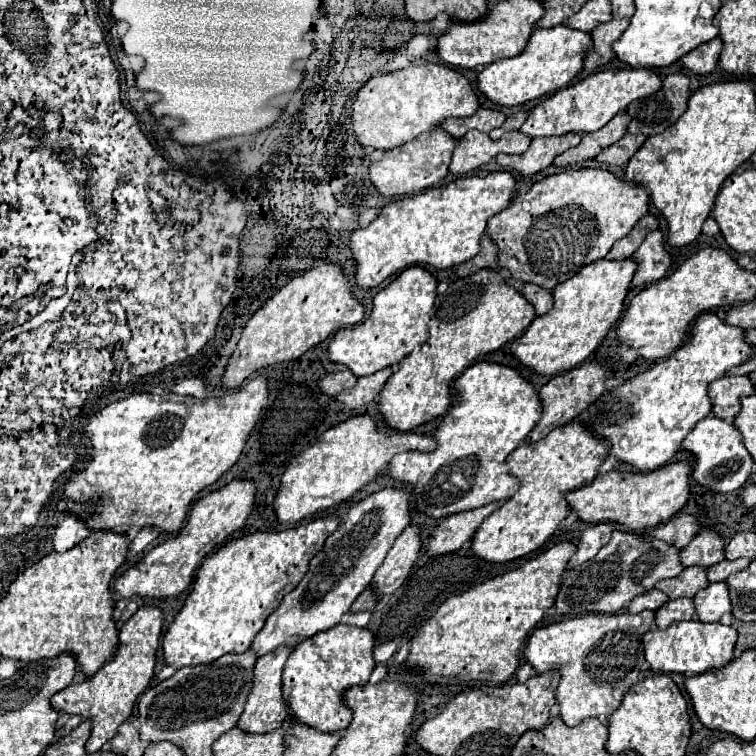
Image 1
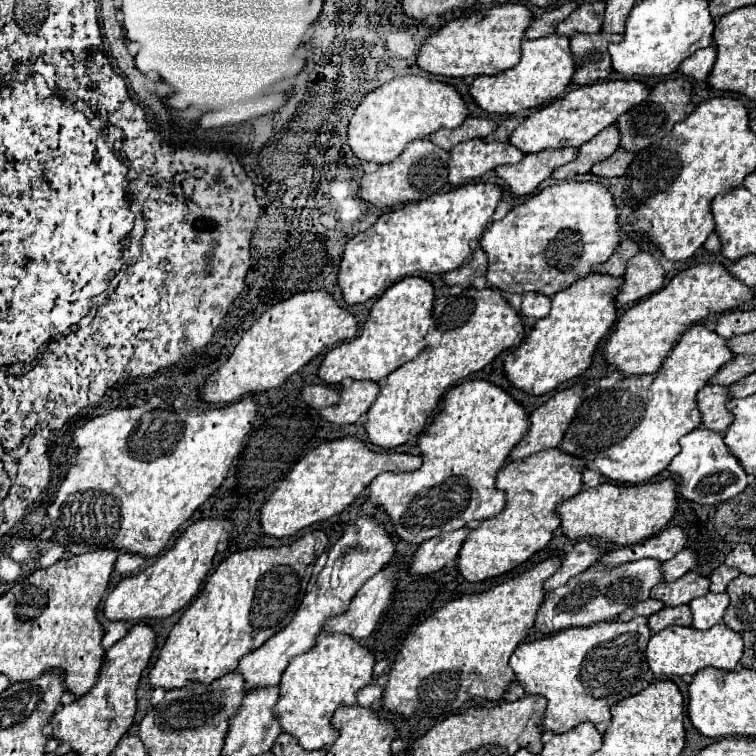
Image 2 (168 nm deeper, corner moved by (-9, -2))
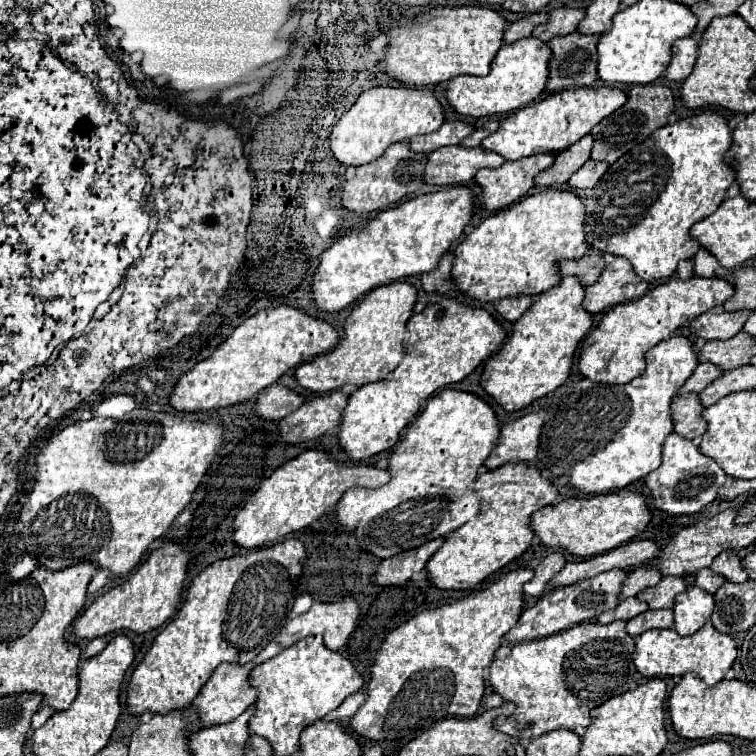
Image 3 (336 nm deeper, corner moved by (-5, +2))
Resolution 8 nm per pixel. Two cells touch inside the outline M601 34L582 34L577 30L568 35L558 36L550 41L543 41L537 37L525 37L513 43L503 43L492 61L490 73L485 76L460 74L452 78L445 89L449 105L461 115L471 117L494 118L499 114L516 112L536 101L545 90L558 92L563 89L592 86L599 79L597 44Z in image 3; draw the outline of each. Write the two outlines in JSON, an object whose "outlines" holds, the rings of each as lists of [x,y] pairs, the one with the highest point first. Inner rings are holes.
{"outlines":[[[[577,30],[547,41],[552,49],[550,76],[546,90],[592,86],[599,79],[597,44],[601,34],[582,34]]],[[[525,37],[513,43],[503,43],[502,47],[492,61],[490,73],[485,76],[475,76],[460,74],[452,78],[445,89],[445,95],[449,105],[461,115],[470,115],[471,117],[494,118],[499,114],[516,112],[527,105],[531,105],[546,90],[548,78],[550,76],[550,62],[552,59],[552,49],[548,43],[537,37]]]]}

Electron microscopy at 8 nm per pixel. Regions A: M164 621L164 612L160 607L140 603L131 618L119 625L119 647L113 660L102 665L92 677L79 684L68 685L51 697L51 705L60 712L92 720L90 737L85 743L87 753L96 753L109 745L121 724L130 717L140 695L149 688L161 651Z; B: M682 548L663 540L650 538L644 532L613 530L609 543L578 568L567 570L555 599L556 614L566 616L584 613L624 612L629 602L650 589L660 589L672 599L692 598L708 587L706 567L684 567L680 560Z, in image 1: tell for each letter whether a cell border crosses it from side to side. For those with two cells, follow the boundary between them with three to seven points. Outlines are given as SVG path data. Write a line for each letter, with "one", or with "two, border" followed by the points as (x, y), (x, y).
A: one
B: two, border (686, 568), (677, 575), (662, 578), (654, 585), (655, 587)

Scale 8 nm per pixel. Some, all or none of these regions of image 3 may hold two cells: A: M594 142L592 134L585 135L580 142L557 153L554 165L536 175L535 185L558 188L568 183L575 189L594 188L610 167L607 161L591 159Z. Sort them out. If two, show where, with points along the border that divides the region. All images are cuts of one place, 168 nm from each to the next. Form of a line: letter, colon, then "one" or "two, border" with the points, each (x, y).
A: two, border (590, 159), (567, 180), (568, 182)

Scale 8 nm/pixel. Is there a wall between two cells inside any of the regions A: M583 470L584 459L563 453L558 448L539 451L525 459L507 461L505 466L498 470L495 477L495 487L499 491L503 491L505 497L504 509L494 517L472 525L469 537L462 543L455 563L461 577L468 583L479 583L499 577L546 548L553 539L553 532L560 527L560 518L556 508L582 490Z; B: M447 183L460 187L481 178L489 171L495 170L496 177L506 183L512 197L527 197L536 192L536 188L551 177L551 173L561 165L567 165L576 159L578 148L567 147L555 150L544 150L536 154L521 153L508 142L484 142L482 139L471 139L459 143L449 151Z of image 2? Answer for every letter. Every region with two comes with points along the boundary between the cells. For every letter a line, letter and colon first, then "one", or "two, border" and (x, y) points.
A: one
B: two, border (525, 155), (517, 162), (501, 164), (494, 169)

